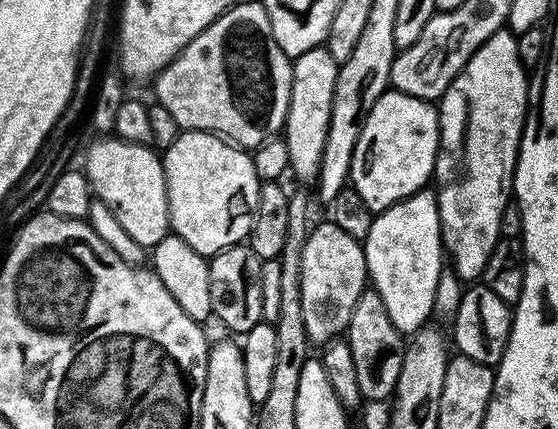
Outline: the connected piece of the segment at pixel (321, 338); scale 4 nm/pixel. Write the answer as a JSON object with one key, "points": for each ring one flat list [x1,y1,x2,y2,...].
{"points":[[331,221,317,227,315,224,309,230,306,245,302,245,300,270,302,321,306,321,309,344,327,345,347,332,350,317,354,317,354,305,358,305,369,283,363,242,350,237,350,233,338,229,338,225]]}

